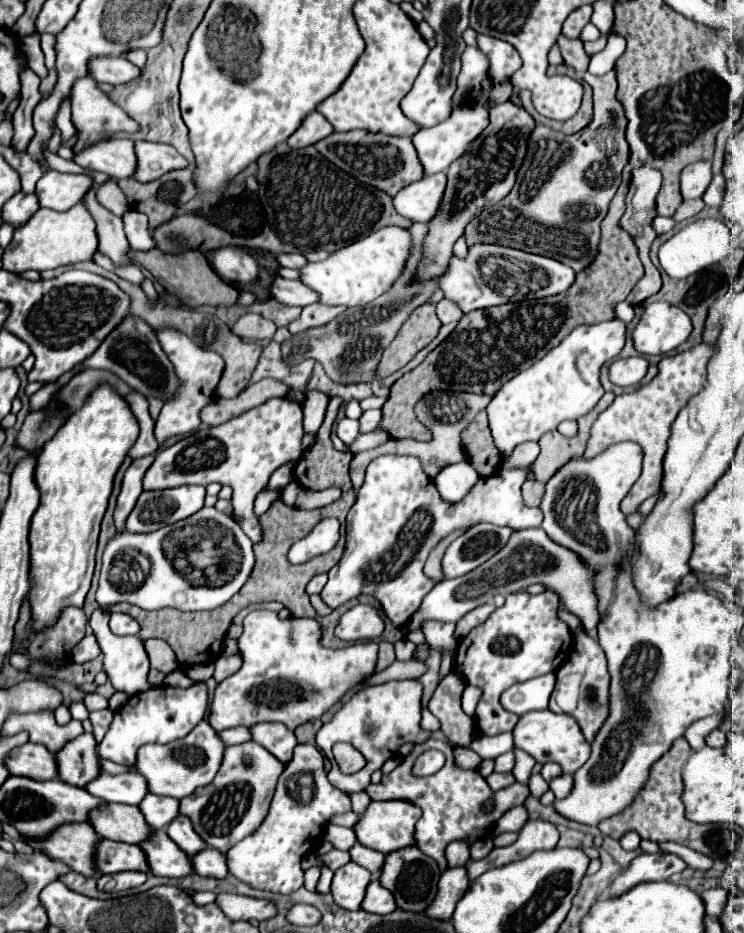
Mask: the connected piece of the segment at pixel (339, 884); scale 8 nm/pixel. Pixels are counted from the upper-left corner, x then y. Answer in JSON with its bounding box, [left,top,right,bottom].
[332,861,372,911]

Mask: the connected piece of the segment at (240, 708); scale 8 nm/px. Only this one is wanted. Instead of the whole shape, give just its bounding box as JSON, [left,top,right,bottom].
[208,611,378,729]

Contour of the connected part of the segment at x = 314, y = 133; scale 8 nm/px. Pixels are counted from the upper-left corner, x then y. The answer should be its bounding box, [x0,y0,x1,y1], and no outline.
[286,111,332,147]

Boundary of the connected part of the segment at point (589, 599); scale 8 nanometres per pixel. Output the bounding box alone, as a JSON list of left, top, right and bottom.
[408,529,600,631]

